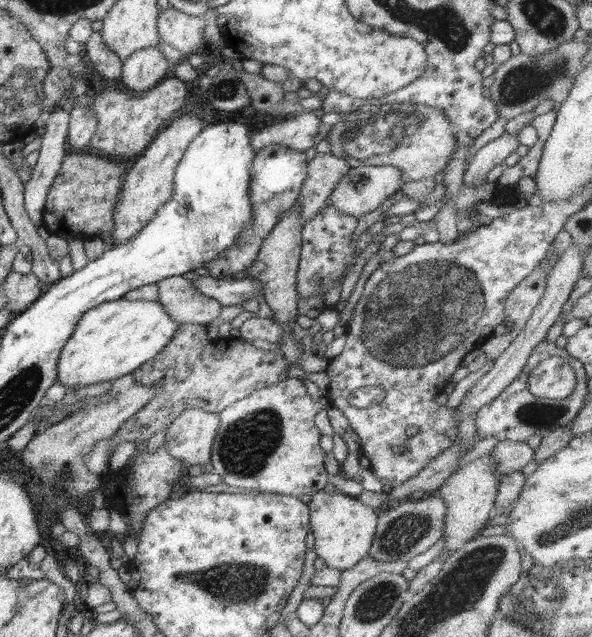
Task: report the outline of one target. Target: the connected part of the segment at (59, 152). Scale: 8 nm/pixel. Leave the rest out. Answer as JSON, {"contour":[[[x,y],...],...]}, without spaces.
{"contour":[[[62,106],[56,111],[49,113],[49,118],[45,120],[45,133],[41,137],[42,145],[39,149],[39,157],[35,167],[32,169],[30,179],[23,186],[24,189],[24,207],[33,223],[39,227],[42,224],[42,216],[47,211],[48,192],[51,185],[55,182],[57,174],[60,171],[62,160],[69,151],[68,144],[68,126],[70,123],[70,112],[64,110]]]}

